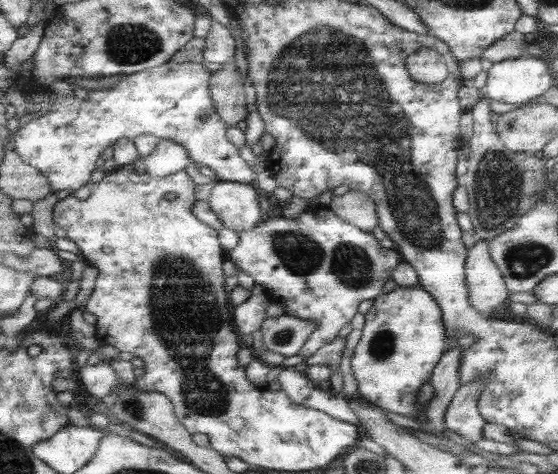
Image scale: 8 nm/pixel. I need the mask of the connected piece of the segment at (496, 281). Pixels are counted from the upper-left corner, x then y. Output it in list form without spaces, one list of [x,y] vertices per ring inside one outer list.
[[[476,241],[467,251],[465,281],[470,304],[484,316],[492,315],[506,300],[506,288],[502,273],[491,259],[487,241]]]

